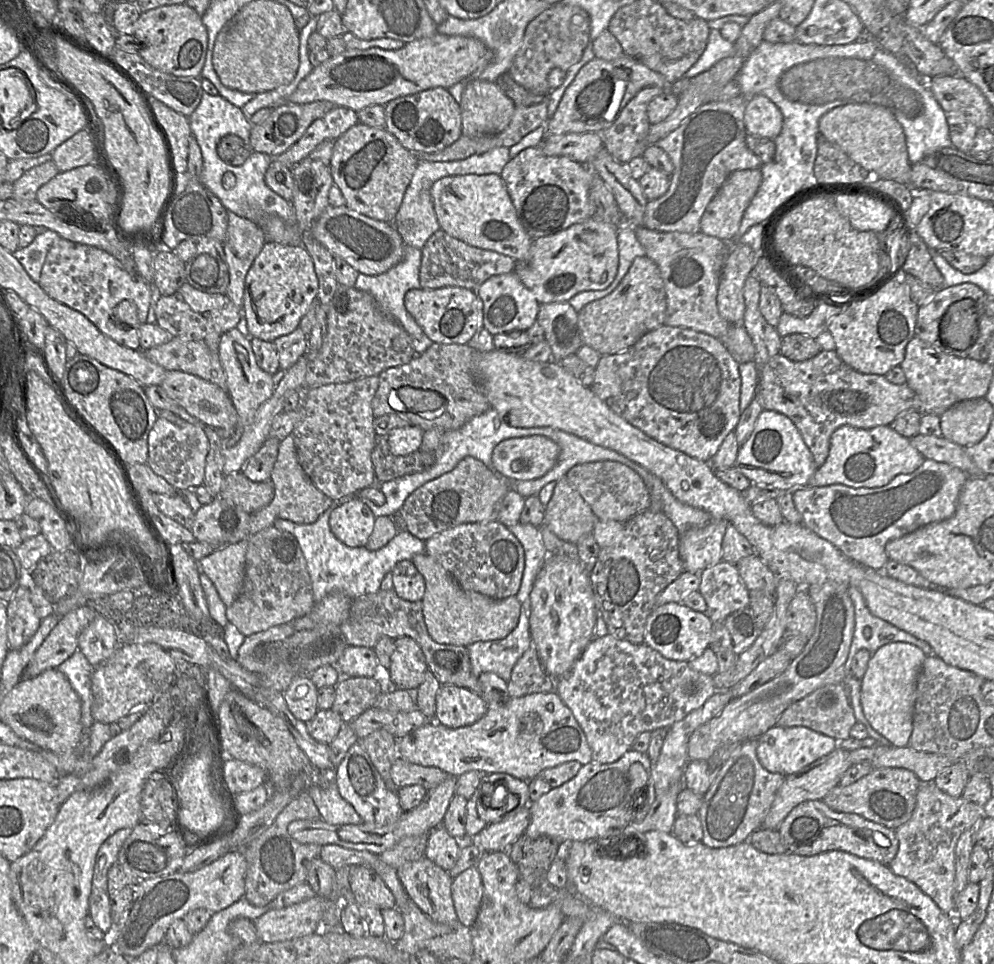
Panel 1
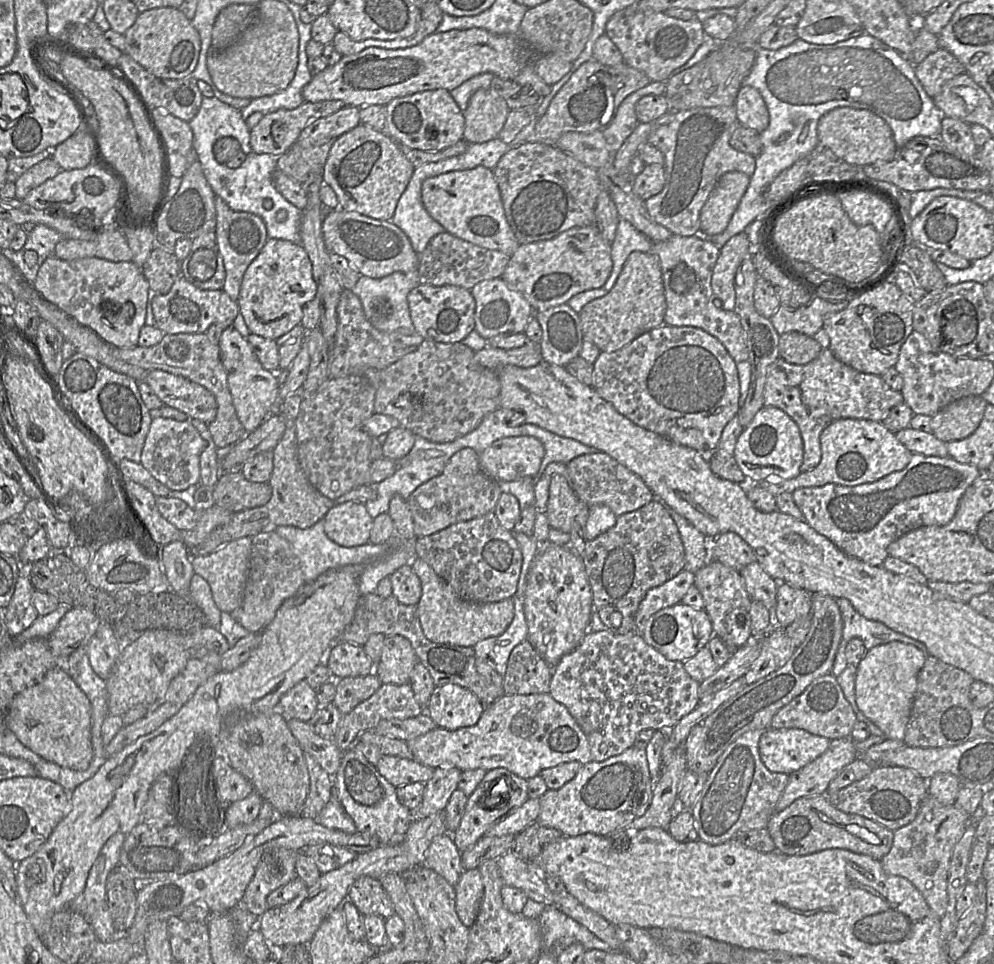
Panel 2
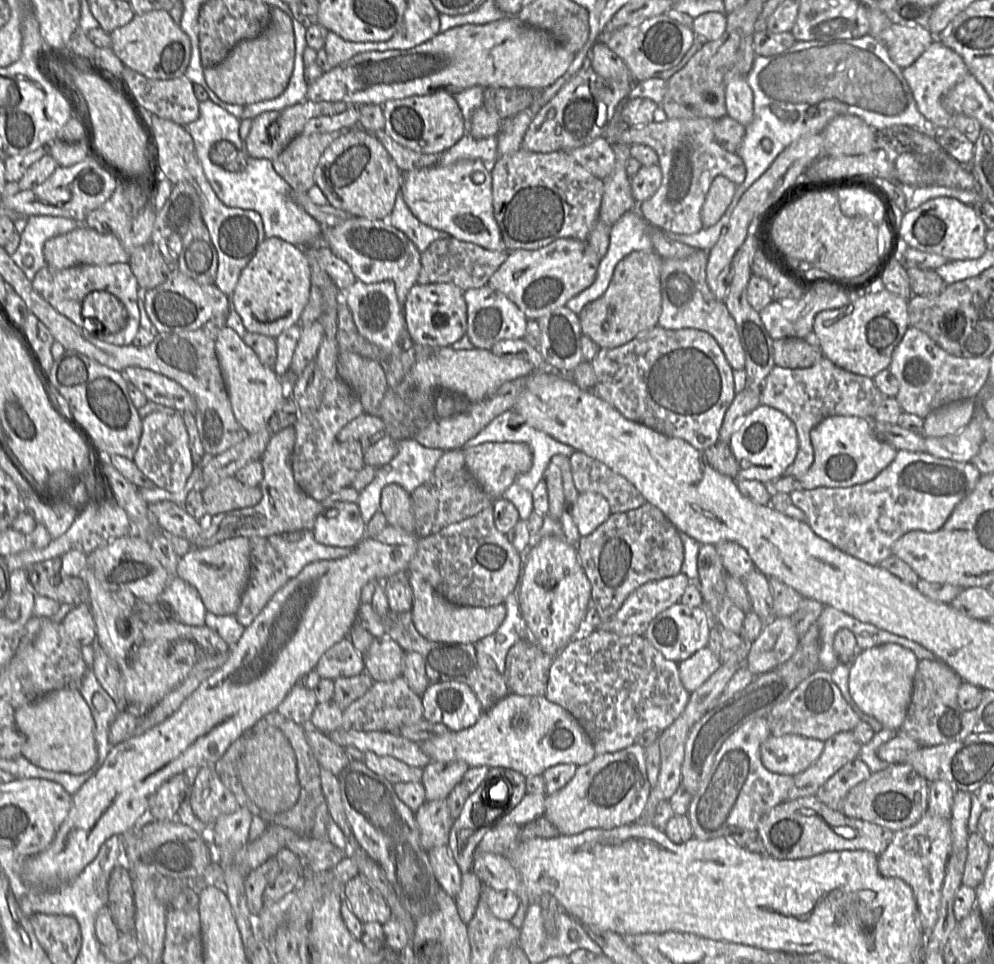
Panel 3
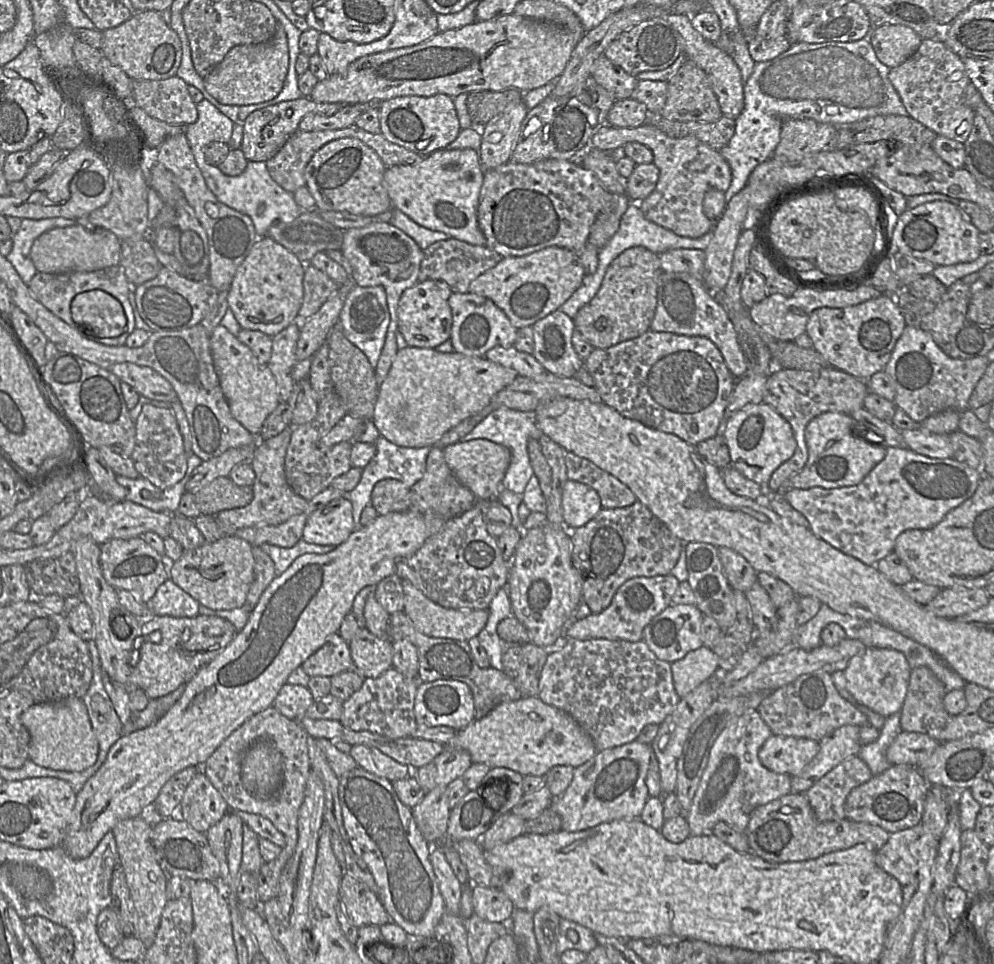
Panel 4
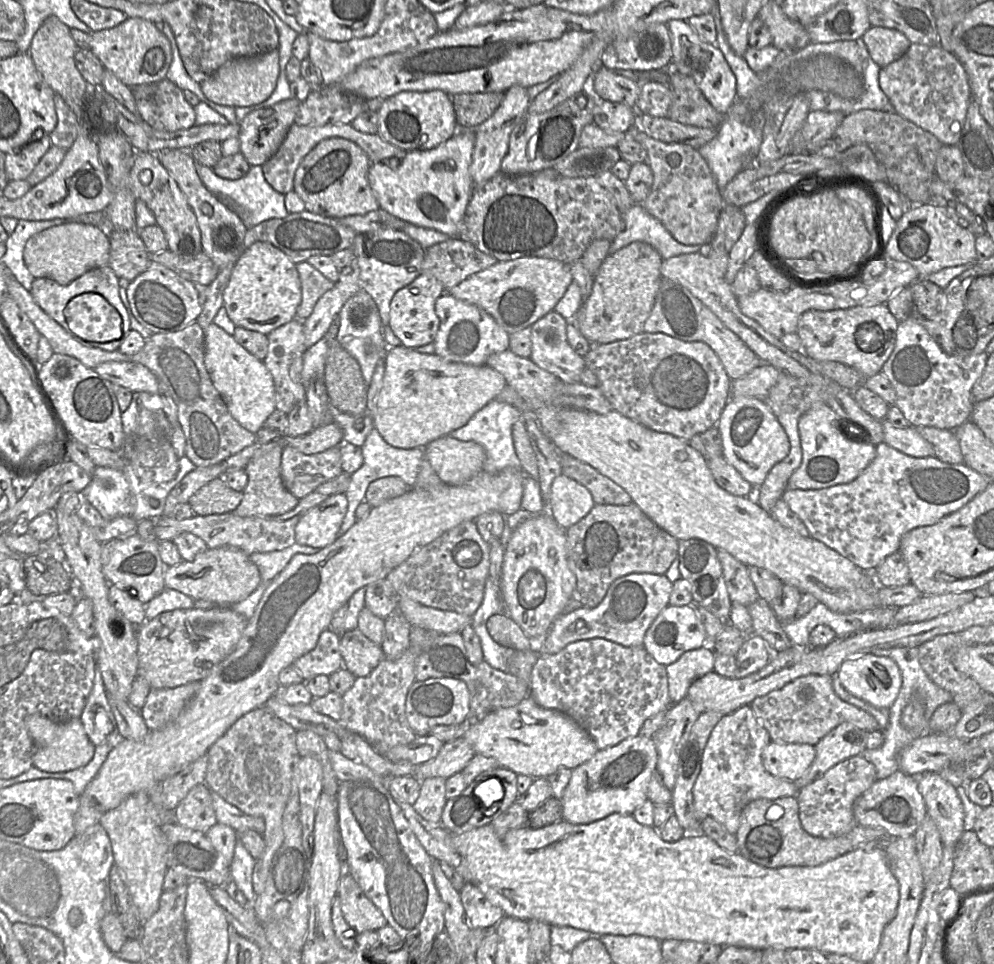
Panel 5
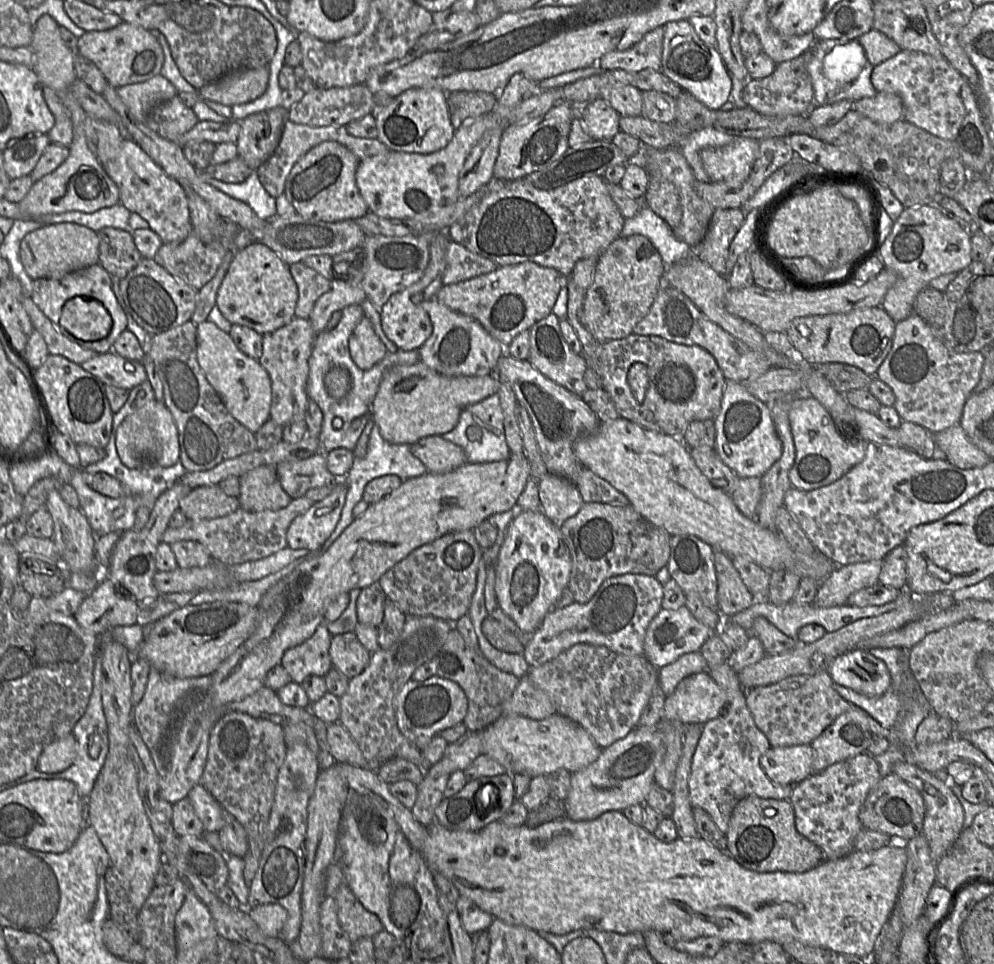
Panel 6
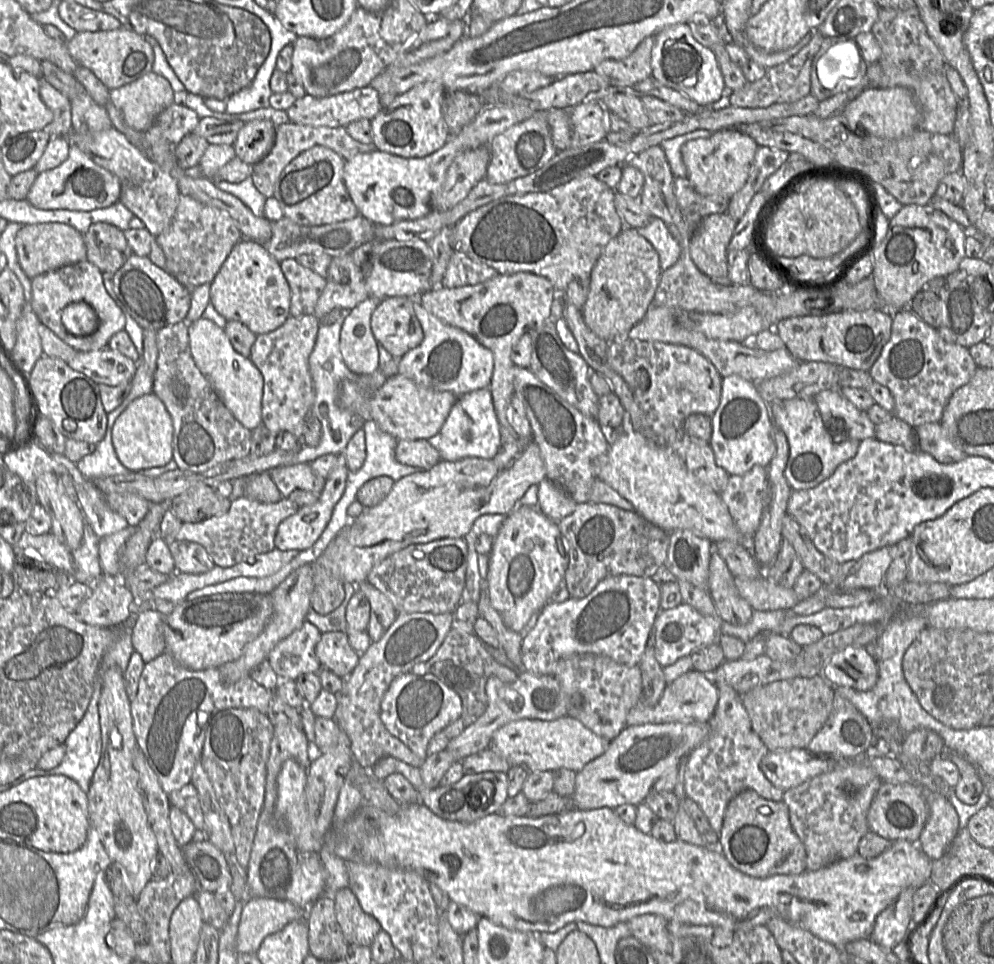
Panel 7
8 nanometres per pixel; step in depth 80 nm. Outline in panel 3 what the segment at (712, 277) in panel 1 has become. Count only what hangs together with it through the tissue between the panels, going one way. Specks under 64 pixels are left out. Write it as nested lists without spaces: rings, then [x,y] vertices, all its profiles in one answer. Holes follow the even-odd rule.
[[[697,250],[686,258],[664,259],[660,278],[661,313],[657,326],[677,330],[694,328],[712,335],[723,350],[733,370],[745,369],[745,353],[736,323],[724,302],[718,300],[706,281],[708,251]]]

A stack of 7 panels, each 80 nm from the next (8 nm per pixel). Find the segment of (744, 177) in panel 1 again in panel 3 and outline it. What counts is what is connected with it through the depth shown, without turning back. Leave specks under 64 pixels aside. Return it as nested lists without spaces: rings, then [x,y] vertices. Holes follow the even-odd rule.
[[[717,176],[712,181],[701,209],[704,228],[715,225],[725,214],[738,185],[726,178]]]

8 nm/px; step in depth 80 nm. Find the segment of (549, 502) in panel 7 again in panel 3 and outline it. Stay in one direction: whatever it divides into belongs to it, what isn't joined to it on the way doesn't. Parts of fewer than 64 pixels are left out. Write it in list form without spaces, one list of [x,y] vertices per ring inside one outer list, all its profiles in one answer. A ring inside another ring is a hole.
[[[594,492],[579,493],[568,511],[581,537],[590,535],[611,515],[607,500]]]

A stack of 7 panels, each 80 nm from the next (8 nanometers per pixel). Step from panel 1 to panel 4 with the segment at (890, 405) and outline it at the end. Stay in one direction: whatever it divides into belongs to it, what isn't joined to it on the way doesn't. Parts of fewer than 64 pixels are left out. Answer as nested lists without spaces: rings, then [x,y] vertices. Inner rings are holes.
[[[831,365],[813,371],[792,368],[775,368],[767,379],[763,402],[770,405],[791,425],[796,441],[796,449],[791,458],[782,463],[764,486],[765,492],[782,491],[787,480],[799,472],[808,459],[805,428],[816,416],[824,412],[852,413],[863,407],[864,399],[870,393],[865,380],[859,379]]]

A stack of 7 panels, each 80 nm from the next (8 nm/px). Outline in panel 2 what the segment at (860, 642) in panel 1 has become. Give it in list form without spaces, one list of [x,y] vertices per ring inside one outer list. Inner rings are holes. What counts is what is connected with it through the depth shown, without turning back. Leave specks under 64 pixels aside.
[[[836,599],[836,601],[843,620],[843,642],[848,643],[851,639],[858,638],[864,644],[866,650],[869,650],[881,644],[898,641],[912,644],[927,656],[931,656],[922,642],[898,633],[881,622],[866,619],[854,609],[847,599]]]

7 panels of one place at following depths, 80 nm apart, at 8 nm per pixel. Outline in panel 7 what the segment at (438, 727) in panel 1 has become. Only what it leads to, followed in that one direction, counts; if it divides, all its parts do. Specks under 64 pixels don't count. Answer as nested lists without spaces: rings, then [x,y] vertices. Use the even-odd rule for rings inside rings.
[[[565,716],[553,721],[517,720],[493,734],[491,747],[512,766],[521,766],[532,772],[556,771],[561,768],[580,772],[586,764],[603,755],[609,740],[596,735],[579,720]]]

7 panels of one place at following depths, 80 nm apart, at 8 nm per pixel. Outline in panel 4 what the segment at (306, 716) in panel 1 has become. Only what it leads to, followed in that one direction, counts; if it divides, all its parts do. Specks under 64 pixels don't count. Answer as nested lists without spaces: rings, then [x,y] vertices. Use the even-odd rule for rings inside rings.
[[[284,684],[277,694],[273,706],[282,715],[299,720],[313,703],[314,698],[306,686]]]

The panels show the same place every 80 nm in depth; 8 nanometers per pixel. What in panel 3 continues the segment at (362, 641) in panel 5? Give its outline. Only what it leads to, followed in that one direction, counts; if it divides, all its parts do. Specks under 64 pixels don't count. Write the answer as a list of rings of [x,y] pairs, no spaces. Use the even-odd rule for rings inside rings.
[[[388,635],[374,637],[363,655],[365,671],[374,681],[392,681],[402,673],[404,650]]]

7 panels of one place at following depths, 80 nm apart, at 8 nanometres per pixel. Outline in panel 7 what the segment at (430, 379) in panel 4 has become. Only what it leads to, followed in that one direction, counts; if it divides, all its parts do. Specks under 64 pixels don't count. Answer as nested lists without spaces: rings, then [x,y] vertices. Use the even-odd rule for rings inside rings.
[[[396,373],[389,377],[372,396],[371,415],[384,432],[397,440],[428,440],[440,431],[457,400],[458,396],[451,392],[421,387]]]

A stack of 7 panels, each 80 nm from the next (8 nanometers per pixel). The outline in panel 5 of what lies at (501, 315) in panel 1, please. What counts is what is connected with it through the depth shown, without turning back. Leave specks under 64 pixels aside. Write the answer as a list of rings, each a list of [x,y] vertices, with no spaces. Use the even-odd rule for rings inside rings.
[[[445,293],[437,299],[435,312],[439,317],[440,326],[432,343],[434,353],[448,361],[475,366],[484,365],[491,354],[509,348],[510,335],[491,315],[475,305]]]

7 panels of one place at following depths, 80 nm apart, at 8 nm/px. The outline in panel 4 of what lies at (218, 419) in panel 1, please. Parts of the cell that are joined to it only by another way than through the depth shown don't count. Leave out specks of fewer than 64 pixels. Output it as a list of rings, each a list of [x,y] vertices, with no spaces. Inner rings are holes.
[[[123,362],[111,365],[108,370],[116,375],[121,382],[131,385],[141,396],[167,403],[178,400],[177,393],[171,383],[150,367]]]

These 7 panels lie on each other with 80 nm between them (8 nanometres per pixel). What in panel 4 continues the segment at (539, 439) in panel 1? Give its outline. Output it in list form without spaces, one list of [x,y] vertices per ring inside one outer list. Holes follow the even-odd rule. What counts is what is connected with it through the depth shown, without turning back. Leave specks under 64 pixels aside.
[[[486,439],[460,441],[443,448],[446,463],[458,481],[480,501],[496,499],[511,461],[510,450]]]

